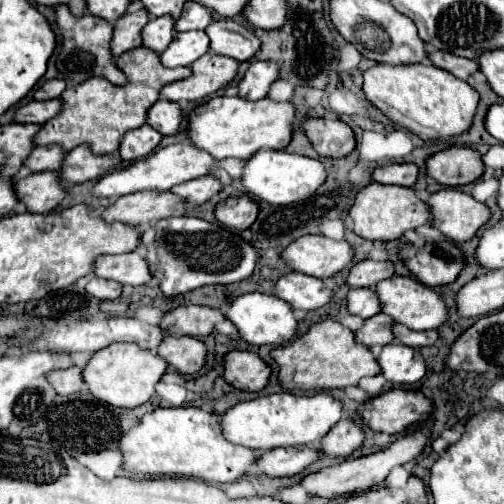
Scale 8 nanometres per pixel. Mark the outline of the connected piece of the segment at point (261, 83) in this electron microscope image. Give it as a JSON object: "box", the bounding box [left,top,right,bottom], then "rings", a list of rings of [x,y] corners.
{"box":[240,62,280,100],"rings":[[[252,62],[244,78],[240,80],[240,96],[248,100],[260,100],[268,94],[270,86],[280,78],[280,64],[278,62]]]}

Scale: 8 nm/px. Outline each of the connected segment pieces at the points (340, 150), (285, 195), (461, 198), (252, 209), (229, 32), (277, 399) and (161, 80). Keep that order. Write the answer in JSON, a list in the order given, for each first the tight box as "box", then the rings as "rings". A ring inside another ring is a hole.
[{"box":[304,118,356,158],"rings":[[[308,118],[304,122],[304,128],[306,136],[320,156],[344,158],[356,148],[356,136],[352,128],[338,118]]]},{"box":[242,150,326,204],"rings":[[[262,150],[256,152],[244,168],[242,174],[242,184],[244,188],[270,204],[292,204],[292,202],[304,202],[310,198],[322,184],[326,182],[326,168],[320,160],[300,156],[300,154],[290,154],[284,150]]]},{"box":[428,190,490,242],"rings":[[[440,190],[428,200],[434,212],[434,228],[454,242],[470,240],[484,224],[490,222],[490,208],[460,190]]]},{"box":[214,196,258,233],"rings":[[[236,196],[236,198],[226,198],[222,200],[216,208],[214,214],[222,222],[224,228],[240,233],[254,224],[258,218],[258,204],[250,196]]]},{"box":[206,20,262,62],"rings":[[[216,20],[206,28],[206,34],[210,36],[210,50],[216,54],[230,56],[238,62],[246,62],[256,56],[262,42],[256,38],[256,34],[234,22],[234,20]]]},{"box":[222,392,342,452],"rings":[[[280,392],[236,404],[222,416],[222,428],[226,432],[226,440],[232,444],[268,452],[280,446],[318,444],[340,418],[342,400],[334,398],[330,392],[316,392],[312,396]]]},{"box":[34,46,192,154],"rings":[[[144,46],[124,52],[116,64],[128,78],[126,86],[110,84],[106,78],[88,78],[76,88],[66,88],[62,94],[62,112],[40,128],[34,142],[40,146],[60,144],[68,152],[80,144],[90,144],[92,152],[96,154],[112,154],[118,150],[128,130],[136,130],[138,126],[146,124],[146,112],[158,100],[160,90],[166,84],[192,76],[190,68],[166,68],[160,64],[160,56]]]}]

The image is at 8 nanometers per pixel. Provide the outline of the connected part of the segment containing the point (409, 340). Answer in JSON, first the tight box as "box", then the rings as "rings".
{"box":[392,324,438,348],"rings":[[[394,324],[392,328],[396,340],[400,338],[402,344],[406,346],[412,346],[412,348],[422,348],[422,346],[432,346],[436,340],[438,340],[438,332],[436,330],[430,330],[430,332],[414,332],[402,324]]]}

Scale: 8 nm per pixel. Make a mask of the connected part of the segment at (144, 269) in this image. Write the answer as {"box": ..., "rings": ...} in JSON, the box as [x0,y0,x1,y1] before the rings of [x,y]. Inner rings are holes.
{"box":[94,252,152,286],"rings":[[[140,252],[100,256],[96,260],[94,276],[110,278],[110,280],[116,280],[120,284],[130,284],[130,286],[144,286],[152,280],[148,262]]]}

